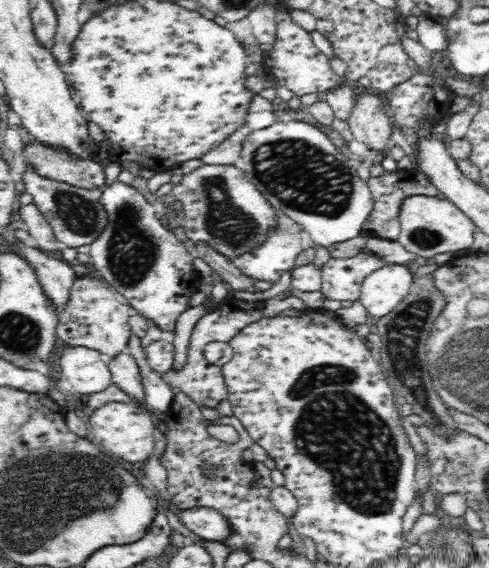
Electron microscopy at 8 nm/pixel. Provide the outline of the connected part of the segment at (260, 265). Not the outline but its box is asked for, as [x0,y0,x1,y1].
[231,228,306,285]

